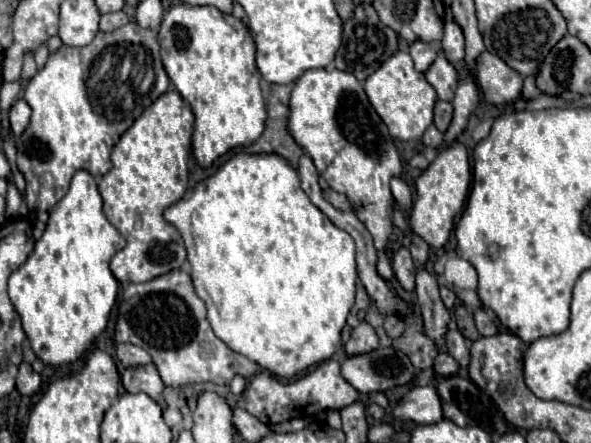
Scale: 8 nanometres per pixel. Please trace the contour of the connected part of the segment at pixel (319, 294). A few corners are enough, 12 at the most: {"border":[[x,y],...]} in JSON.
{"border":[[275,154],[165,210],[207,320],[279,378],[333,356],[355,242]]}

